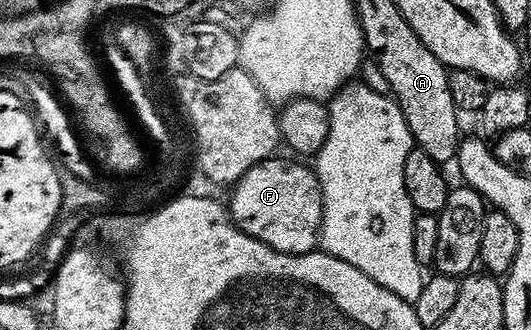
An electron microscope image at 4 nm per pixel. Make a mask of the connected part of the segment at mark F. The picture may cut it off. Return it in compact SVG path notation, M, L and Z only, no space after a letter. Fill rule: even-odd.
M281 157L267 159L246 173L235 184L230 214L232 222L257 244L265 243L284 257L309 255L317 250L324 204L316 176L311 170L287 163Z

